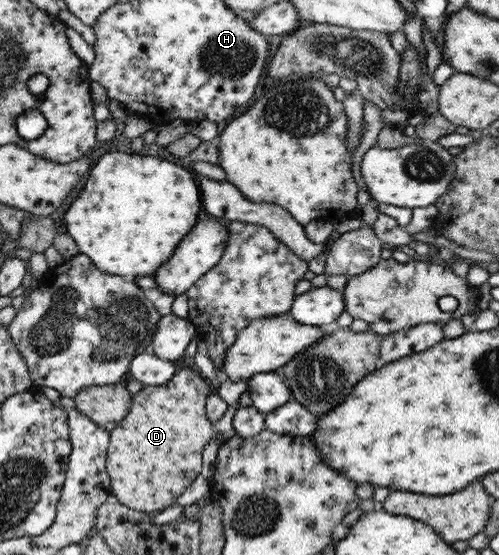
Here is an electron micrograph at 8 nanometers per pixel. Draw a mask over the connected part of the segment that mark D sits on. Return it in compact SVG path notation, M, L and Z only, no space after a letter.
M177 368L167 383L142 386L132 395L127 415L108 432L105 471L113 500L144 514L155 514L174 504L185 487L199 475L201 451L213 437L213 422L207 419L205 411L205 401L211 392L209 383L201 375L187 368Z

